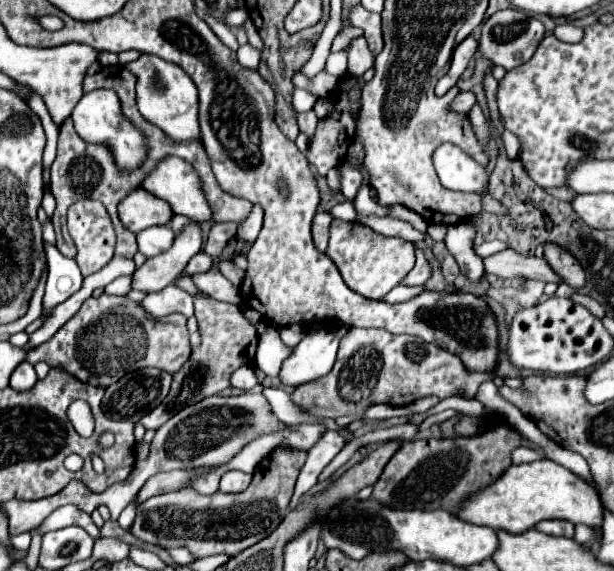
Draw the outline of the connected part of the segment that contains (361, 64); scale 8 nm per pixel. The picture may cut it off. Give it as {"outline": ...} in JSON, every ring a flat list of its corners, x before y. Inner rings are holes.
{"outline":[[363,36,351,40,349,50,347,50,347,56,349,56,349,70,351,70,351,74,355,74,355,76,363,76,363,72,365,72,367,68,371,68,373,62,375,62,375,58,373,58,373,54,369,52,367,42,365,42]]}

